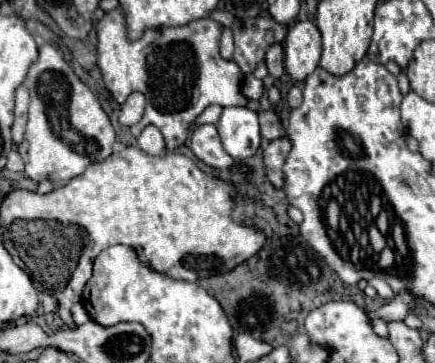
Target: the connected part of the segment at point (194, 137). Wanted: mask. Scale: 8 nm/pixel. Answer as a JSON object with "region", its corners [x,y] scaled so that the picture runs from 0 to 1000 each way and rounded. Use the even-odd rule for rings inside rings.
{"region":[[[455,344],[437,372],[441,421],[474,455],[497,466],[538,460],[538,438],[524,433],[506,394],[506,372],[492,344]]]}

